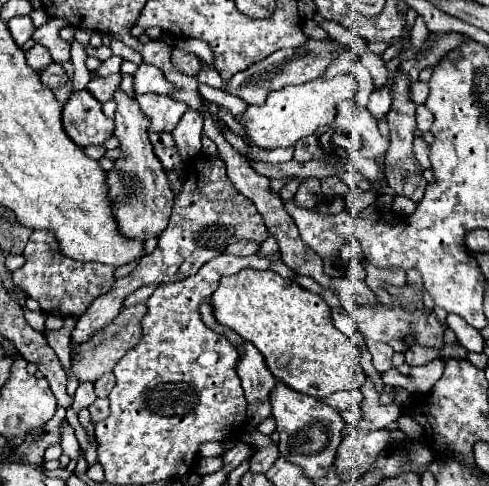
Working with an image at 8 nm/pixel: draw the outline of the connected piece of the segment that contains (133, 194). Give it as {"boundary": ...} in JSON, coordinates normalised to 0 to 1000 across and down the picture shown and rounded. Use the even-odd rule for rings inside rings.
{"boundary":[[[245,181],[233,189],[229,206],[237,210],[237,284],[245,288],[245,305],[254,309],[254,325],[237,329],[237,346],[221,354],[221,383],[225,383],[225,407],[237,407],[233,416],[233,444],[241,449],[245,477],[266,490],[299,494],[307,486],[327,486],[344,461],[356,399],[344,383],[339,354],[323,325],[311,313],[307,288],[303,288],[303,259],[307,247],[286,230],[282,210],[254,193]]]}

